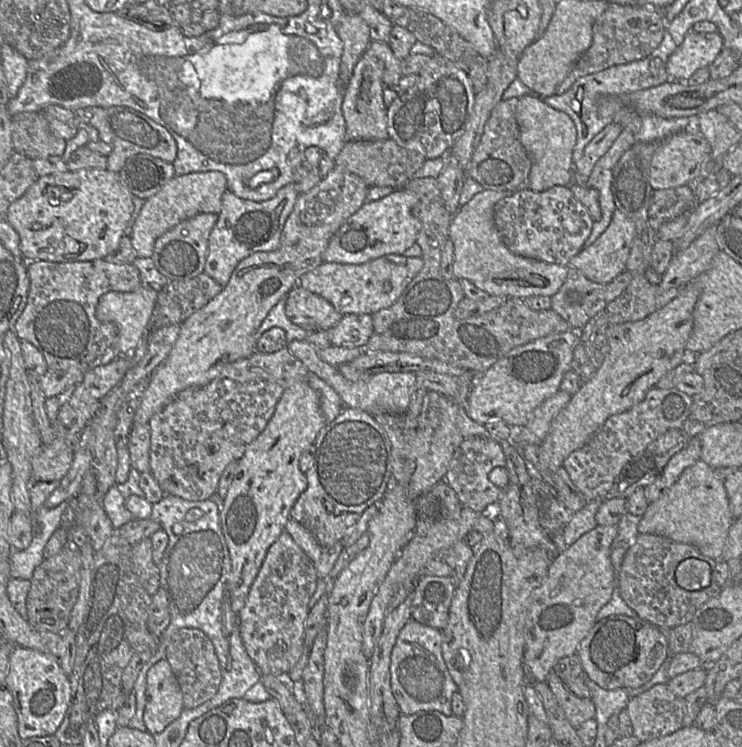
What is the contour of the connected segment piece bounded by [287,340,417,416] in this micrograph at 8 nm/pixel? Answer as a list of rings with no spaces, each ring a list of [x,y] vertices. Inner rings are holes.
[[[293,340],[287,345],[290,353],[299,359],[310,373],[316,374],[328,383],[341,398],[346,407],[360,409],[372,416],[380,413],[403,414],[407,411],[417,380],[413,372],[381,372],[360,381],[347,380],[336,366],[320,359],[318,350],[306,340]]]

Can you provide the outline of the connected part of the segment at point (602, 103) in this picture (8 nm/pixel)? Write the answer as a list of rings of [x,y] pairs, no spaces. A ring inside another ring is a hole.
[[[649,55],[637,61],[611,66],[579,78],[561,95],[554,94],[542,98],[552,108],[569,115],[575,124],[577,140],[572,157],[574,163],[582,158],[588,143],[611,123],[617,123],[635,135],[638,134],[638,141],[640,142],[665,141],[677,132],[695,127],[697,116],[664,118],[651,113],[641,113],[621,101],[620,98],[626,95],[656,87],[672,80],[667,73],[666,65],[659,68],[658,75],[652,75],[650,71],[652,61],[653,57]]]

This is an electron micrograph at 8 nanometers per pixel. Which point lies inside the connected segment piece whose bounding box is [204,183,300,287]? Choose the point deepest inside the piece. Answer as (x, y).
(244, 227)

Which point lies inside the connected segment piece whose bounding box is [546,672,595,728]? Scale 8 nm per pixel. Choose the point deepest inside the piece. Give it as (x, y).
(577, 710)

